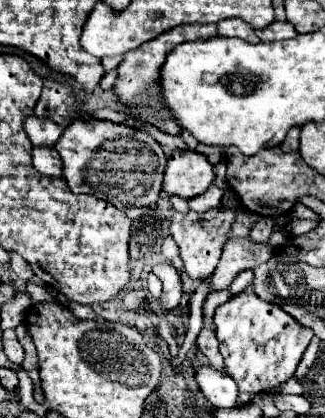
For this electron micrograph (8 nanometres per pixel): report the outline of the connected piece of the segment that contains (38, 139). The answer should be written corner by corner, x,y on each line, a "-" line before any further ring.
30,115
30,119
26,119
26,135
30,135
30,141
36,147
54,147
62,131
64,127
58,127
50,119
38,119
36,115

